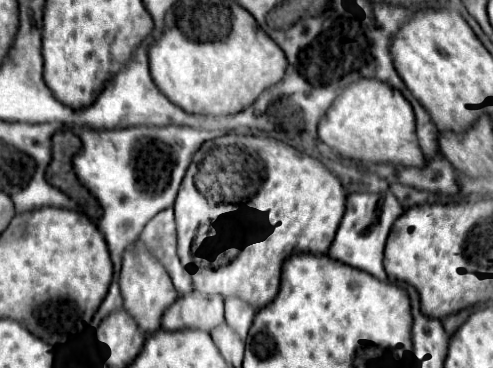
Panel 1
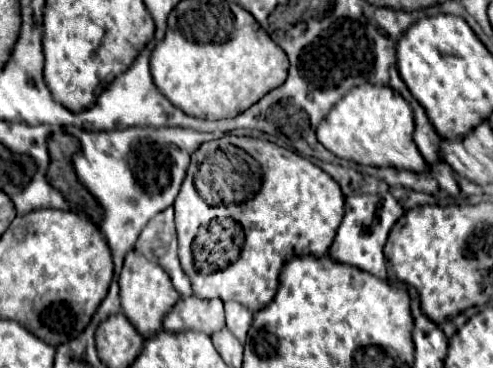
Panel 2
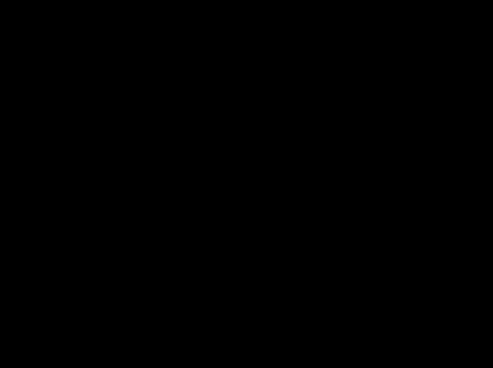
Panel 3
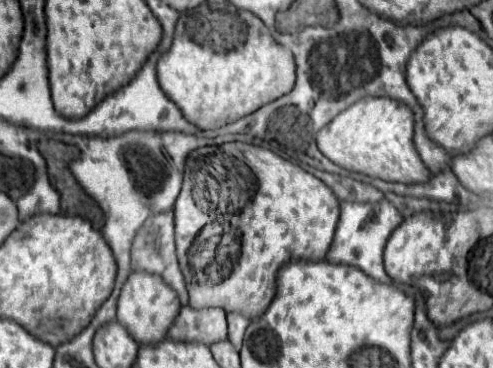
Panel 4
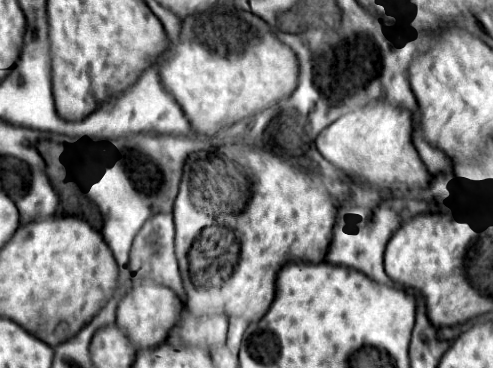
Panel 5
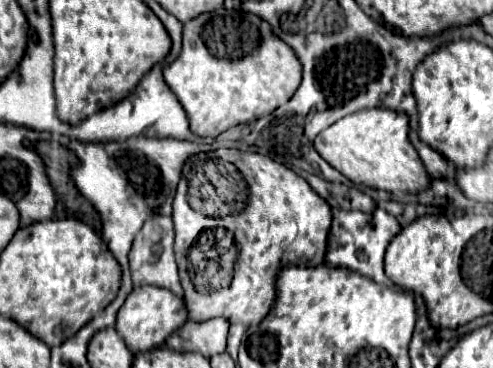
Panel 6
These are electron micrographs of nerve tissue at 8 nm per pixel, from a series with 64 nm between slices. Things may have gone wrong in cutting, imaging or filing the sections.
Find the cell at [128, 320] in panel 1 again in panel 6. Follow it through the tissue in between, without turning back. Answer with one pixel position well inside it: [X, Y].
[109, 355]

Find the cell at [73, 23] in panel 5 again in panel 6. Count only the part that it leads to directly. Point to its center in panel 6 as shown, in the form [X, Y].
[106, 39]

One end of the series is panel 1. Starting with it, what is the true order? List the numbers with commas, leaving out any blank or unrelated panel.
1, 2, 4, 5, 6

